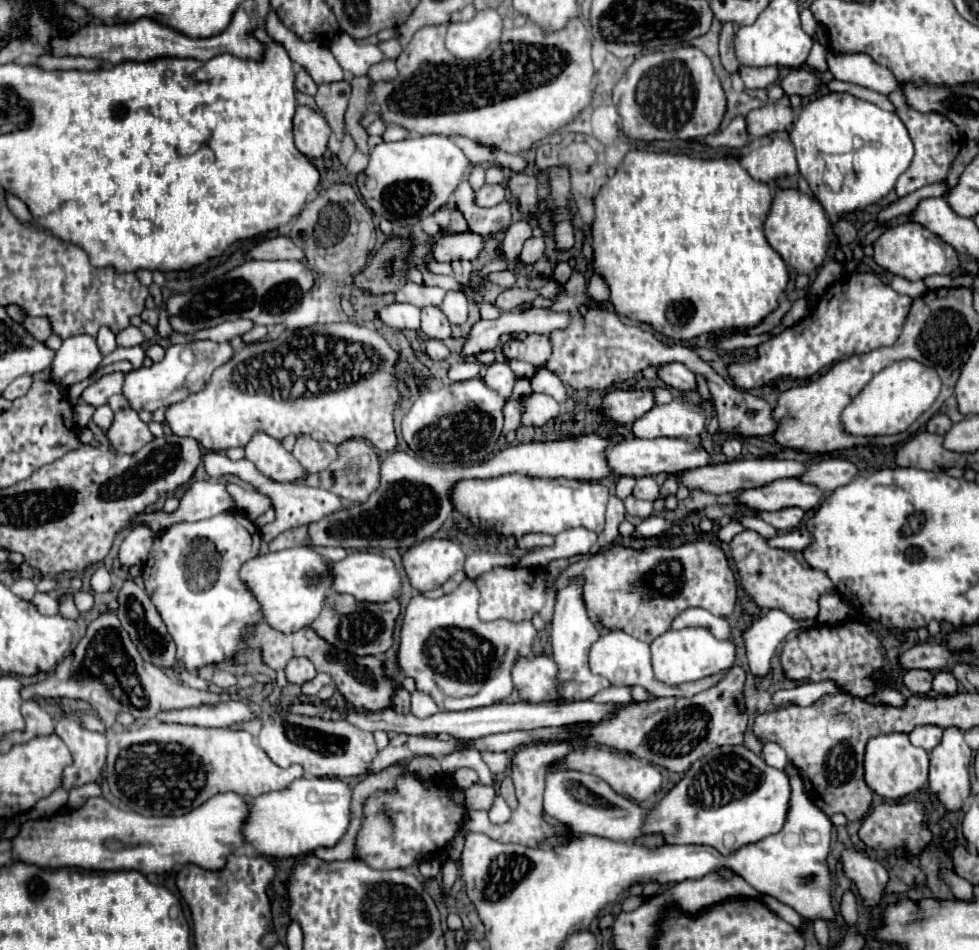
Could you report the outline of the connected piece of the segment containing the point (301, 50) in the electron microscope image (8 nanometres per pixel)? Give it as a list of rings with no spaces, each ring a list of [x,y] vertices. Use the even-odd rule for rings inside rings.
[[[270,12],[266,18],[266,32],[286,48],[292,62],[298,62],[316,84],[332,84],[346,80],[346,74],[342,72],[340,64],[332,56],[332,52],[318,44],[318,42],[300,42],[296,34],[292,34],[276,16],[276,12]]]

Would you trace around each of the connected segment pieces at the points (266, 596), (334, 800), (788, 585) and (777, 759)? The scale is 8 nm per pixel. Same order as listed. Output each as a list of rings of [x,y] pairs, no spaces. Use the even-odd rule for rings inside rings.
[[[294,546],[288,550],[256,556],[242,566],[240,578],[244,578],[248,588],[256,594],[264,610],[264,620],[274,630],[286,634],[310,626],[320,616],[320,610],[332,588],[332,572],[328,560],[314,552],[310,546]]]
[[[298,778],[286,790],[248,800],[248,816],[242,824],[246,844],[272,858],[296,858],[318,848],[336,846],[348,832],[352,814],[352,786],[340,778]]]
[[[754,530],[736,534],[730,542],[730,552],[736,562],[744,592],[762,610],[782,610],[794,620],[812,620],[818,616],[818,598],[834,590],[830,578],[822,570],[804,566],[790,550],[772,548],[766,538]]]
[[[766,742],[766,744],[764,744],[762,758],[766,760],[768,766],[774,766],[774,768],[778,768],[778,770],[786,770],[786,766],[788,766],[788,758],[786,758],[784,750],[780,750],[780,746],[776,746],[776,744],[772,744],[772,742]]]

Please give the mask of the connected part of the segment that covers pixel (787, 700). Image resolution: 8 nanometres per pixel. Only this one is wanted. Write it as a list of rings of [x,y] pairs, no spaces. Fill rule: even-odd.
[[[824,680],[824,682],[810,682],[810,684],[802,684],[796,686],[792,690],[776,690],[774,694],[774,704],[782,706],[782,704],[804,704],[810,706],[816,700],[820,700],[826,694],[838,694],[838,692],[846,692],[842,686],[838,686],[832,680]]]

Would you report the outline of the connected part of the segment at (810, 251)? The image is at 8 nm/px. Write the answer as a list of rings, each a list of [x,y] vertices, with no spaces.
[[[778,188],[764,222],[764,234],[768,244],[782,256],[788,266],[792,266],[798,274],[812,274],[826,258],[828,226],[826,212],[816,198],[796,188]]]

